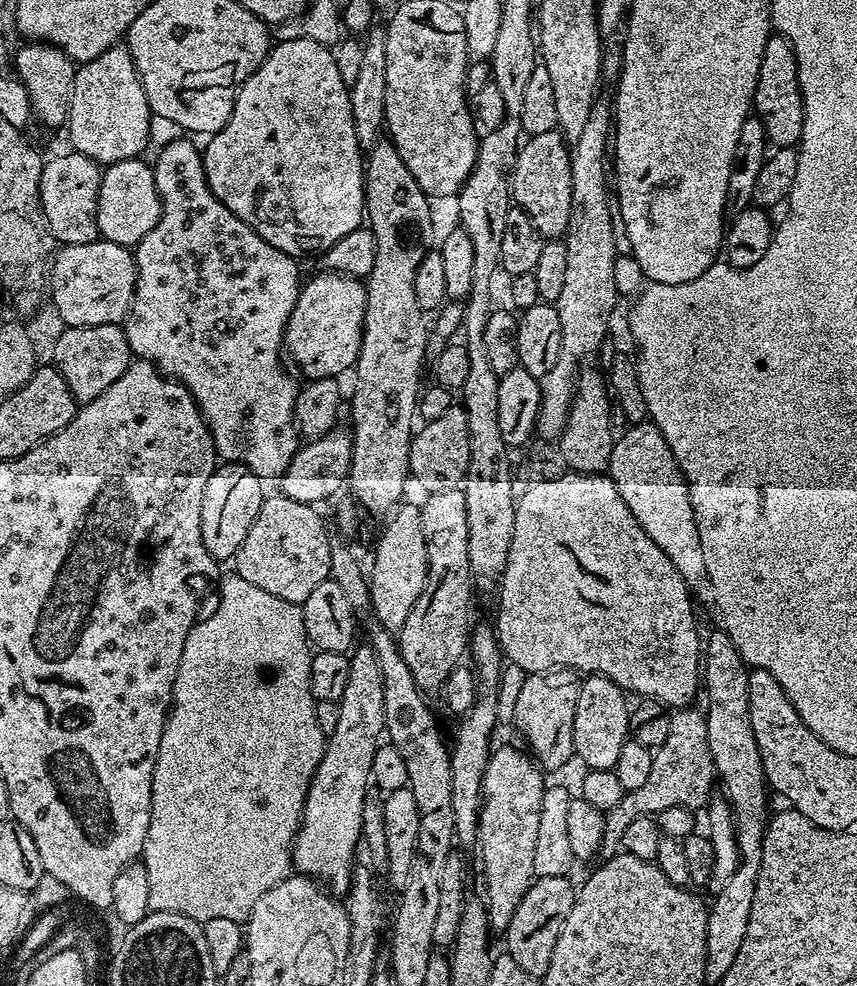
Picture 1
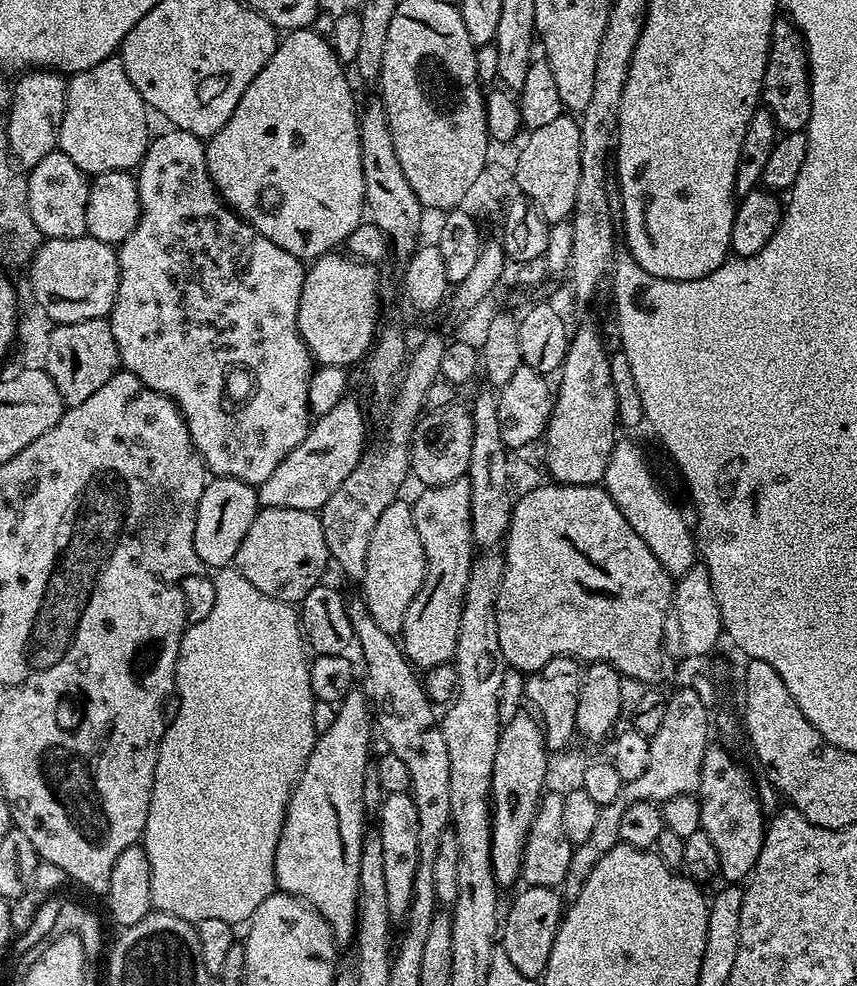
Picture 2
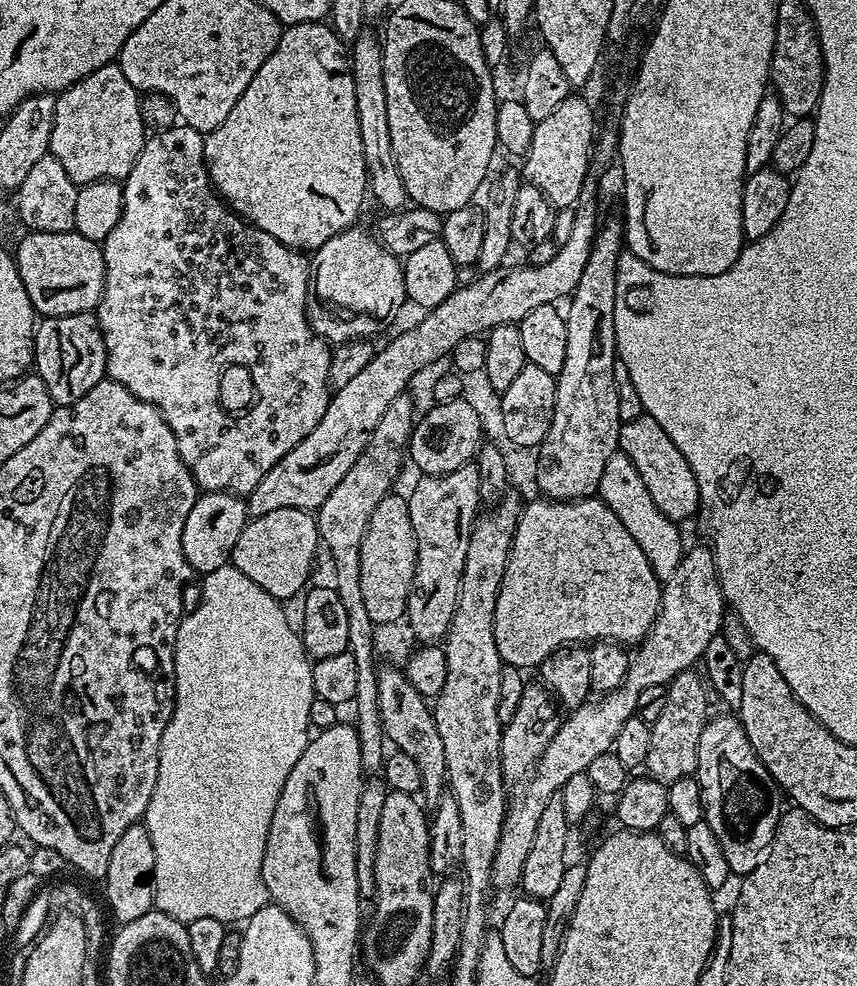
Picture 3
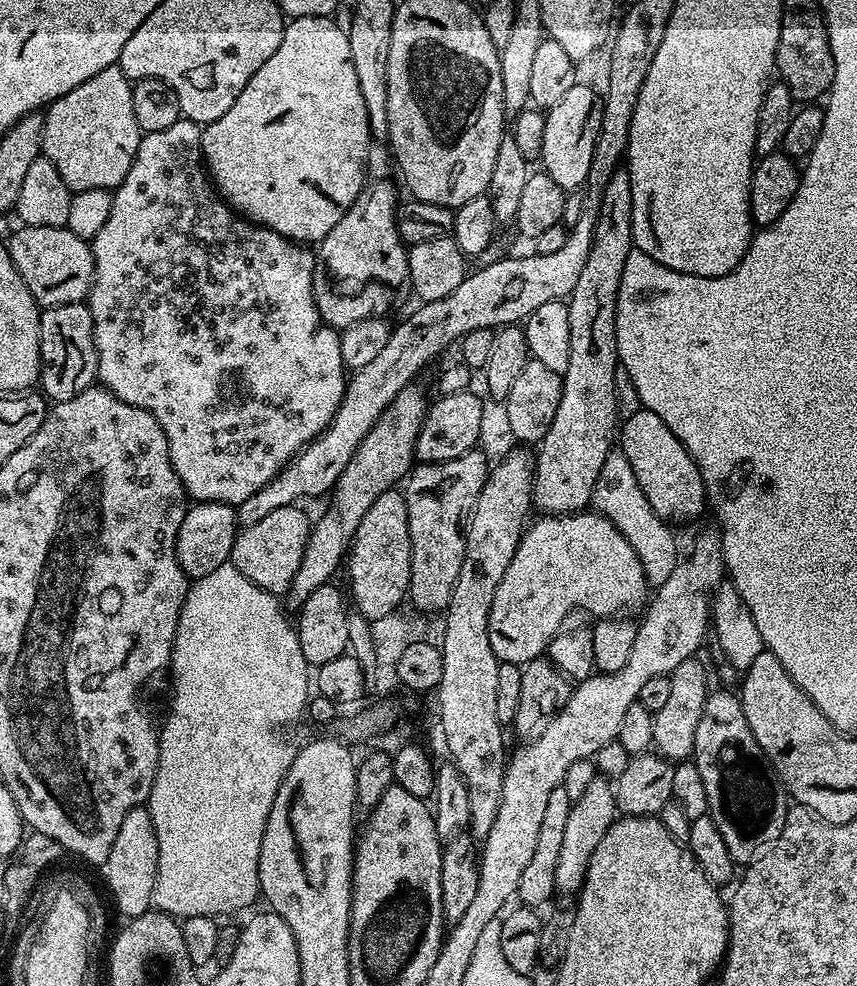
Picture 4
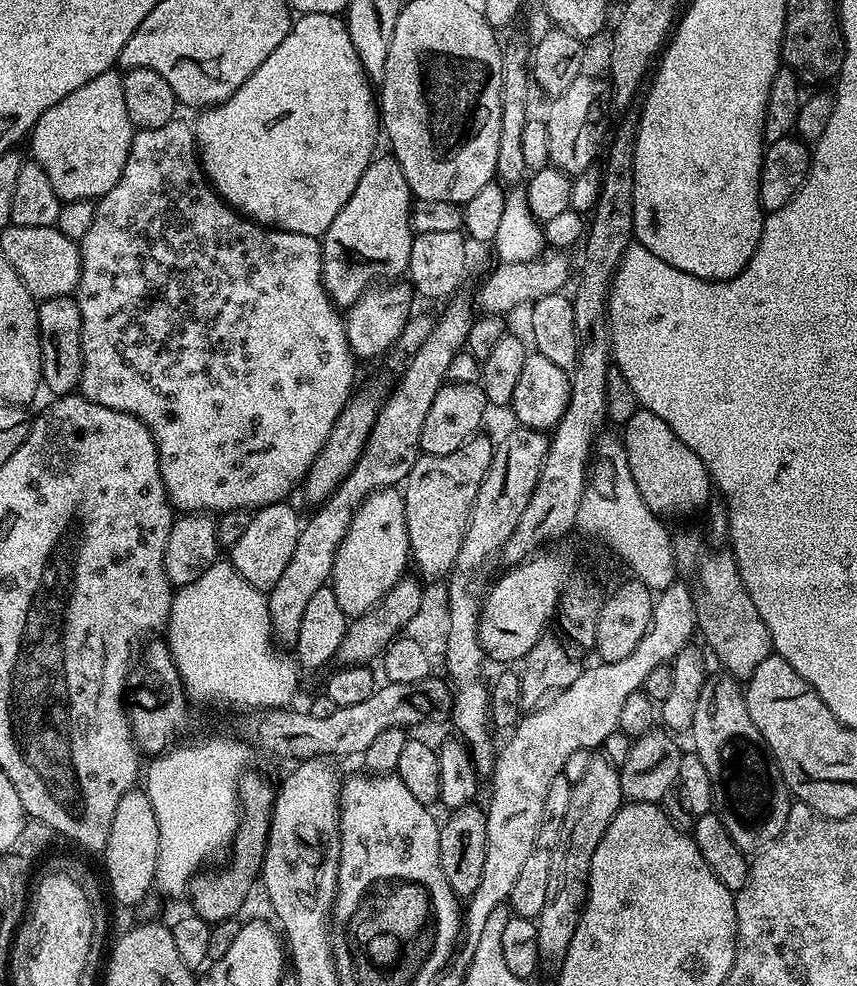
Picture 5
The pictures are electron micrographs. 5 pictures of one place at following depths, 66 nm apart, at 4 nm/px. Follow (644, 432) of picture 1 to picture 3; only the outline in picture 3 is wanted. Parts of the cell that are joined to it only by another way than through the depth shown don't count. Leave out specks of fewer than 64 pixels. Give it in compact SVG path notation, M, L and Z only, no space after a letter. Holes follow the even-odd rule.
M616 451L610 462L606 462L598 496L606 506L610 506L610 510L614 510L614 514L618 514L618 522L630 530L634 542L642 546L642 554L646 554L654 574L661 582L668 580L670 574L674 574L674 569L685 563L684 540L680 537L678 524L658 510L638 470L624 452Z

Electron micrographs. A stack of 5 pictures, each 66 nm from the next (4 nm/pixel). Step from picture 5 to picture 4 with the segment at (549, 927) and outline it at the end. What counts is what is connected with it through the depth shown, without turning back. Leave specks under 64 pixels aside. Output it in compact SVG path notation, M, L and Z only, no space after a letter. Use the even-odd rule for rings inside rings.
M596 778L582 793L582 798L572 801L570 818L566 818L566 831L562 838L562 847L558 853L558 867L554 874L557 893L579 893L594 850L598 850L598 842L610 830L610 826L618 819L616 811L616 793L613 785L603 778Z

